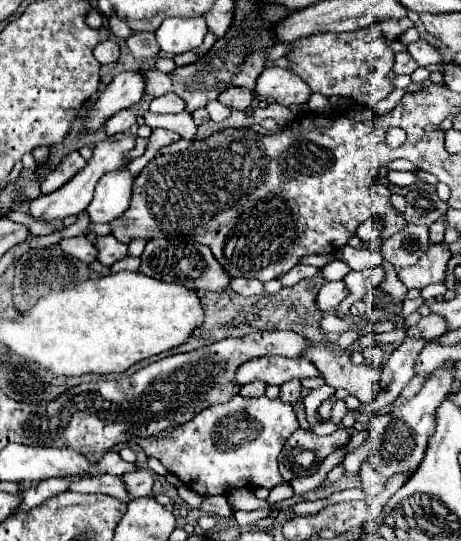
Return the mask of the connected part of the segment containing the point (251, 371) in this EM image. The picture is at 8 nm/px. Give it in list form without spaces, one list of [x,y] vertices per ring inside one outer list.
[[[264,356],[264,358],[244,362],[238,370],[236,380],[240,384],[248,384],[252,380],[262,380],[266,384],[284,384],[288,380],[304,380],[312,376],[322,376],[322,374],[304,356],[298,358]]]

